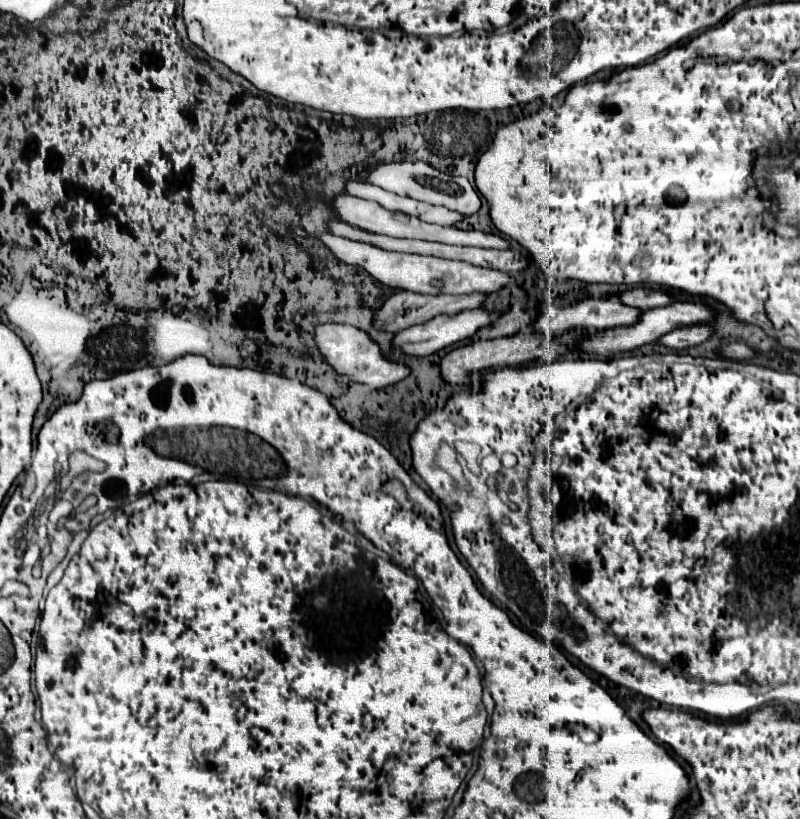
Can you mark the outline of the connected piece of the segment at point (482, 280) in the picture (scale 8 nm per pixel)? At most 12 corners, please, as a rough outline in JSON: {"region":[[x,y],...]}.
{"region":[[319,233],[345,265],[423,295],[491,293],[501,271]]}

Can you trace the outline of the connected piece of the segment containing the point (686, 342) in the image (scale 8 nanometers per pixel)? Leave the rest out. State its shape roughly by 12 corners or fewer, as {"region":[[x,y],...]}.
{"region":[[709,325],[681,327],[661,337],[669,349],[687,349],[707,341]]}

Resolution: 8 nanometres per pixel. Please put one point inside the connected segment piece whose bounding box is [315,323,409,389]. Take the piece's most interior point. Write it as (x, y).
(348, 350)

